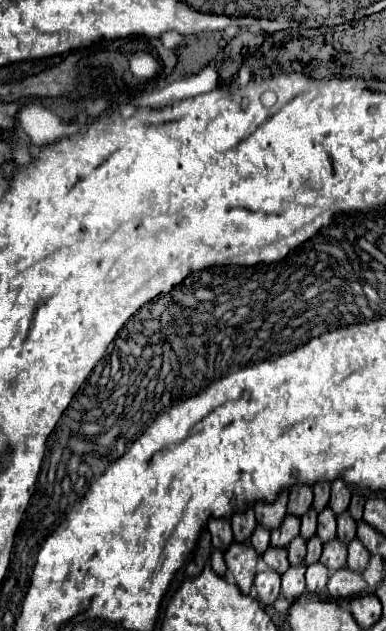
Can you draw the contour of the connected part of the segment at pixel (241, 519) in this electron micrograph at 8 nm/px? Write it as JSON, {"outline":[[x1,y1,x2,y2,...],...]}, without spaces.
{"outline":[[248,507,244,511,238,511,230,517,232,523,232,531,234,531,234,539,236,541,250,541,250,535,256,527,256,517,254,517,254,509]]}

